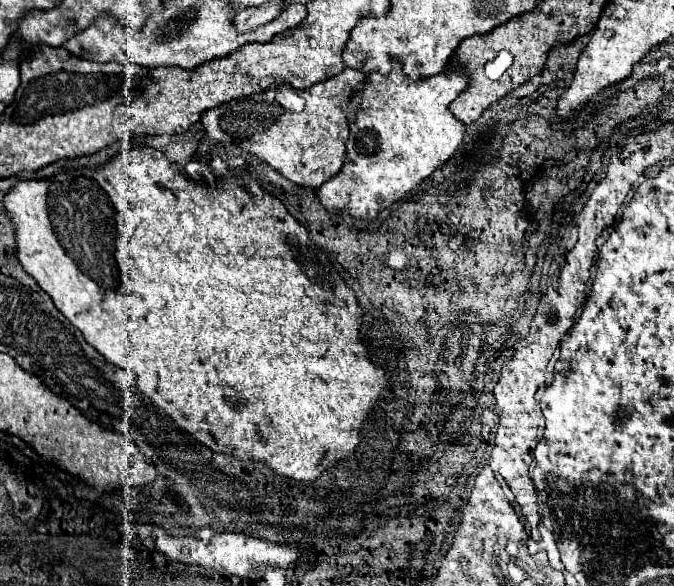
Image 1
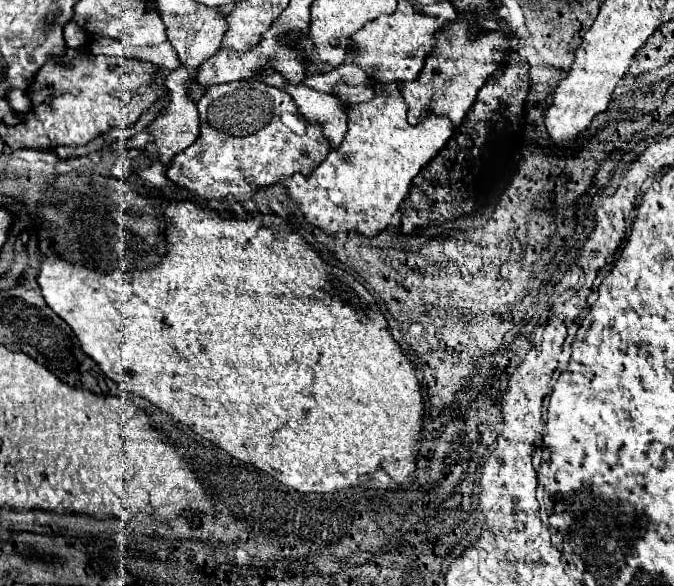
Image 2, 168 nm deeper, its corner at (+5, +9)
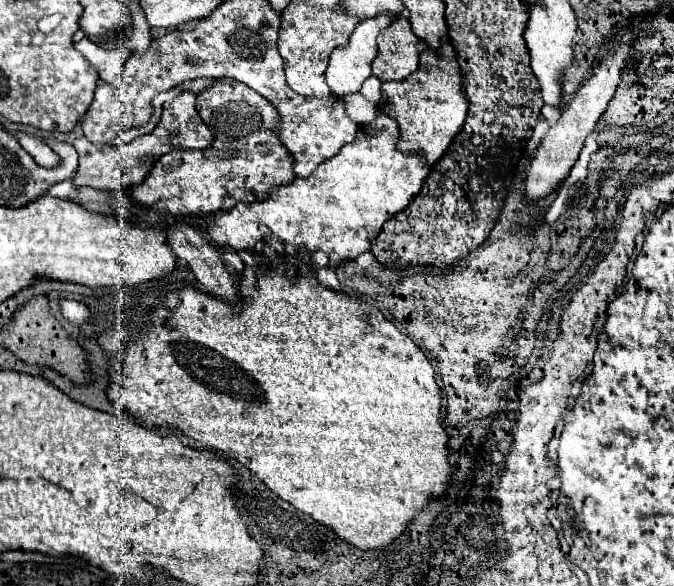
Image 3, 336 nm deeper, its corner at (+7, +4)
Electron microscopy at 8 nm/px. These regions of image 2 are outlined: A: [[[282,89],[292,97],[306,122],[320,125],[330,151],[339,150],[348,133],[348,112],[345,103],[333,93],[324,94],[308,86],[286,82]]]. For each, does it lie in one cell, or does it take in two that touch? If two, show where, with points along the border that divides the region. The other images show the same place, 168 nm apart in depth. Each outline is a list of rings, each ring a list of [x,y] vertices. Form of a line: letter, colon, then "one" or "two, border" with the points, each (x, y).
A: one

